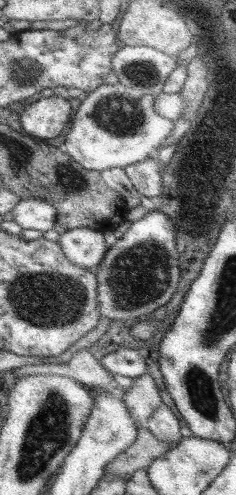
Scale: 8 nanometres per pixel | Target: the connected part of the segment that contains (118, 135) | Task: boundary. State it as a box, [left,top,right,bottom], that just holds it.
[54,82,175,172]

